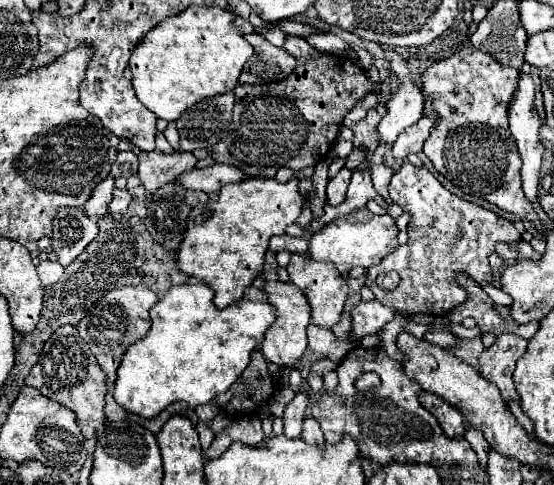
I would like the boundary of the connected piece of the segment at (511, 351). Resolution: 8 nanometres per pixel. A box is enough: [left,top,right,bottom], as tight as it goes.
[480,335,526,403]

